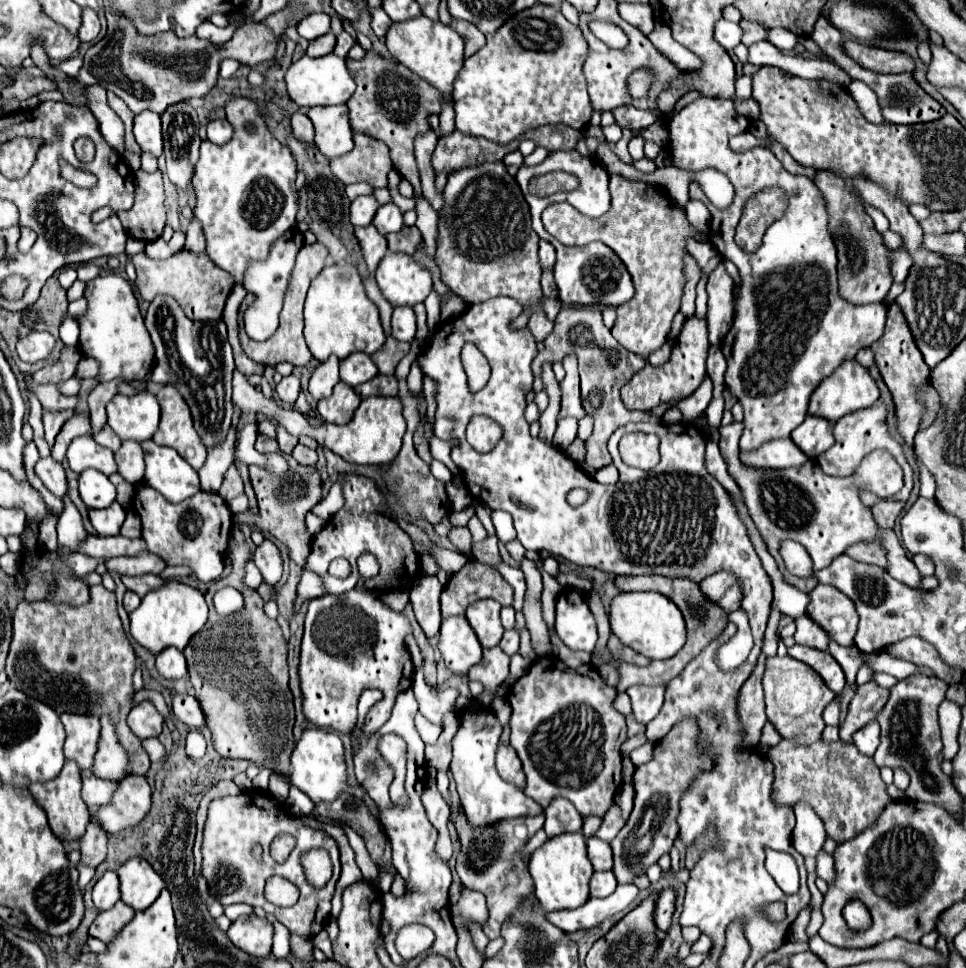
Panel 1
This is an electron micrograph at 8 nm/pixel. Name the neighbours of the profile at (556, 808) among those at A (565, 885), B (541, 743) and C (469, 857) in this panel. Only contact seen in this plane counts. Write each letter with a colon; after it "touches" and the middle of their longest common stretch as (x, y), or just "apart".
A: touches (564, 833)
B: touches (568, 802)
C: touches (544, 820)

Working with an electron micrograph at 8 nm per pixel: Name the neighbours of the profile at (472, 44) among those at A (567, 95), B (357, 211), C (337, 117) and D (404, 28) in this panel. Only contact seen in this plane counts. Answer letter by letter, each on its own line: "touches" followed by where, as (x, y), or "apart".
A: touches (478, 49)
B: apart
C: apart
D: touches (460, 36)

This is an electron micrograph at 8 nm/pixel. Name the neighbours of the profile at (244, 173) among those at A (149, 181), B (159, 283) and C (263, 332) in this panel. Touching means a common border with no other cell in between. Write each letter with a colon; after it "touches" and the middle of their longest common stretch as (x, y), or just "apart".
A: apart
B: touches (220, 267)
C: touches (266, 255)

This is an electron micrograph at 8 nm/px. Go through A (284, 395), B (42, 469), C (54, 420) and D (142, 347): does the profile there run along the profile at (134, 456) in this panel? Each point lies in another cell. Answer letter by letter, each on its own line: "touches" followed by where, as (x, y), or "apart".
A: apart
B: apart
C: apart
D: apart

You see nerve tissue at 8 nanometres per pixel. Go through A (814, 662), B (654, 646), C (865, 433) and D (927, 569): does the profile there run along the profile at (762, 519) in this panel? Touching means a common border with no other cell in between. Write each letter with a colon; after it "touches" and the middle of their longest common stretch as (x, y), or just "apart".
A: apart
B: apart
C: touches (860, 463)
D: touches (917, 567)

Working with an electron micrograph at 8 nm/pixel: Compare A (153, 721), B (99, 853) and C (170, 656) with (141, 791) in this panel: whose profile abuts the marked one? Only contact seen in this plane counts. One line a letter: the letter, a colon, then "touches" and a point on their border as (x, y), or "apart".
A: apart
B: touches (99, 825)
C: apart

